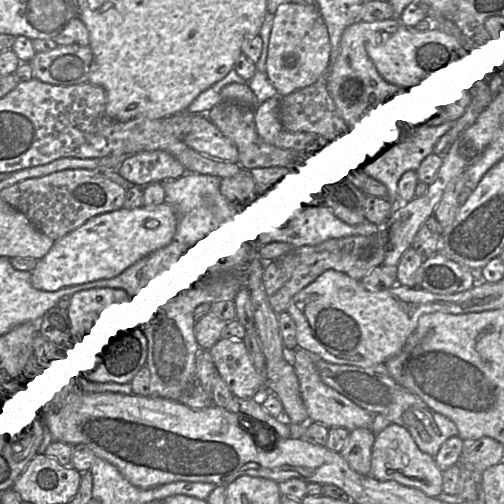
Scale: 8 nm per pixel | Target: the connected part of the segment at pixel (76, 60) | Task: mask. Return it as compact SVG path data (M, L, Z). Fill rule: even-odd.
M57 46L49 52L38 52L29 62L33 77L57 86L88 83L93 53L88 46Z

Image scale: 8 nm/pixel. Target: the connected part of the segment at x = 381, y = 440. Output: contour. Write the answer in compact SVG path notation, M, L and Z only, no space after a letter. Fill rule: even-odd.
M390 423L378 434L375 434L375 441L371 452L370 475L379 481L396 481L407 487L414 487L421 490L429 497L437 498L443 493L442 471L435 462L435 458L422 452L409 431L395 423ZM385 448L391 448L394 457L389 458L385 453Z

